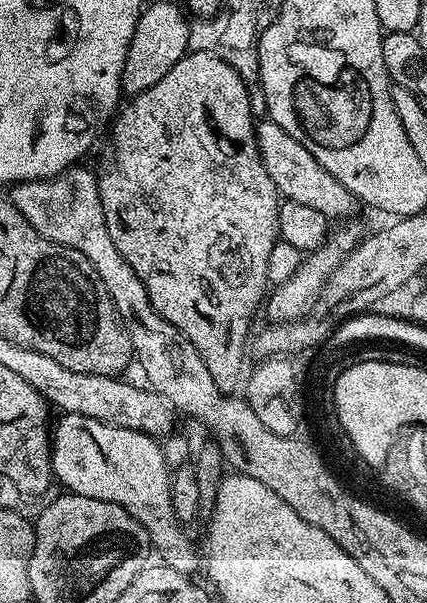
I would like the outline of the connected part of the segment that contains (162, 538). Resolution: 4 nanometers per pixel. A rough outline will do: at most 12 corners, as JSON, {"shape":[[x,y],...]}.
{"shape":[[63,414],[52,471],[70,493],[122,507],[159,560],[196,575],[155,437]]}

